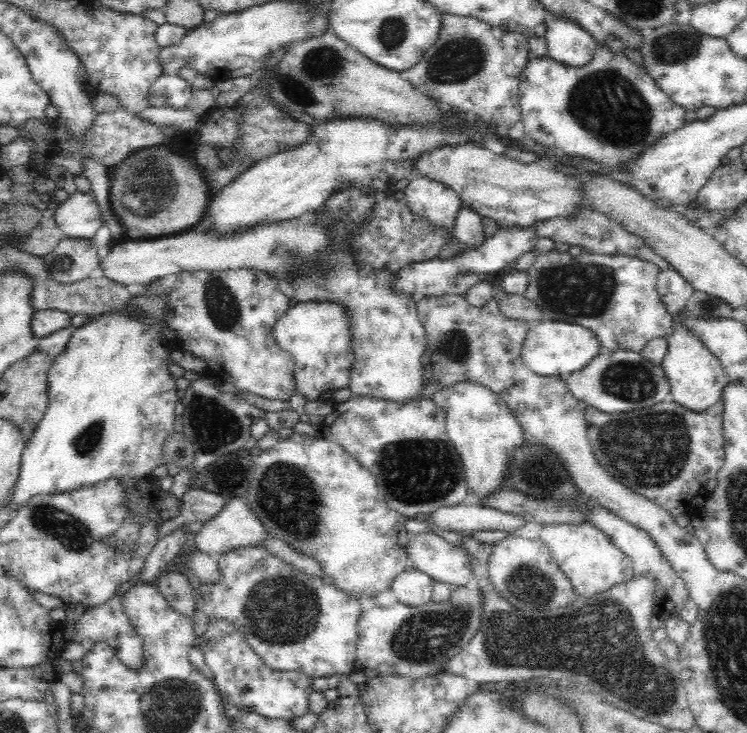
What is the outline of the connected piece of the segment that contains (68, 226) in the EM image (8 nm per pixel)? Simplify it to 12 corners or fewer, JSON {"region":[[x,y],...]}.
{"region":[[76,191],[55,206],[65,237],[91,240],[103,214],[91,193]]}

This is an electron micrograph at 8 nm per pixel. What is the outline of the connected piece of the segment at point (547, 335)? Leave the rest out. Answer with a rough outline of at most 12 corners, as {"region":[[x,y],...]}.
{"region":[[530,325],[521,348],[539,376],[566,381],[598,356],[588,327]]}

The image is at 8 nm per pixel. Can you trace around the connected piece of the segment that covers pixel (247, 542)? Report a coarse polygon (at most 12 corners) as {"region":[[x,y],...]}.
{"region":[[228,499],[194,534],[193,548],[220,556],[270,537],[246,499]]}

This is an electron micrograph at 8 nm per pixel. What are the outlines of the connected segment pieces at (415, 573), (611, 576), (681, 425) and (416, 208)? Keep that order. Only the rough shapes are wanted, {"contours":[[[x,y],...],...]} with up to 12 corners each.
{"contours":[[[413,568],[399,574],[391,589],[398,603],[431,602],[430,576]],[[586,522],[544,525],[539,538],[591,598],[633,580],[630,559]],[[722,399],[587,407],[616,481],[685,513],[725,461]],[[411,176],[403,190],[412,213],[455,239],[462,206],[450,187]]]}

